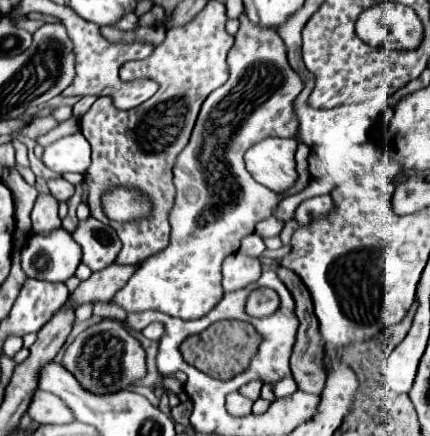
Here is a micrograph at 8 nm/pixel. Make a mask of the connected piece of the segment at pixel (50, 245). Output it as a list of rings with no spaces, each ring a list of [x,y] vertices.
[[[64,228],[52,230],[48,234],[32,234],[22,248],[22,270],[28,278],[38,278],[46,282],[66,282],[74,276],[80,264],[80,246],[72,240],[70,232]]]

